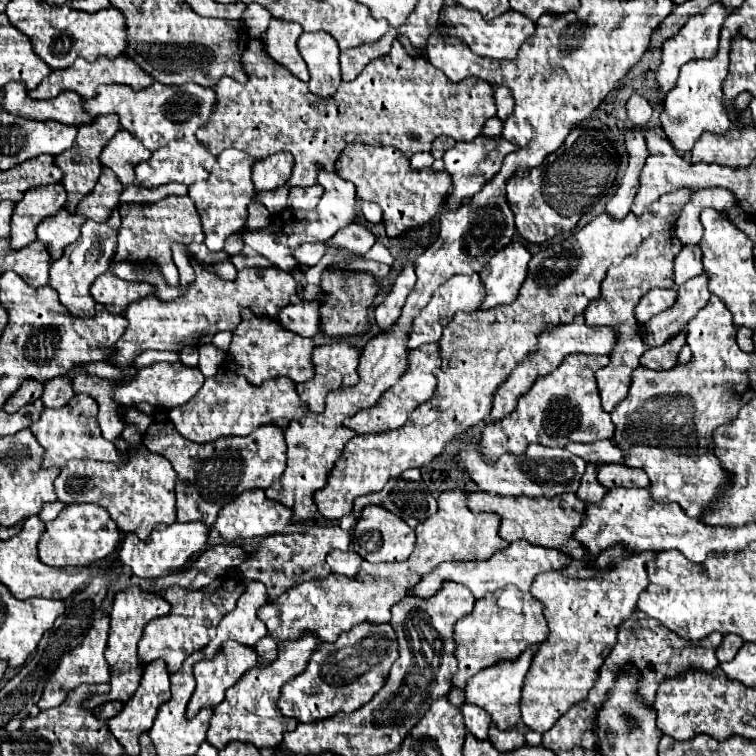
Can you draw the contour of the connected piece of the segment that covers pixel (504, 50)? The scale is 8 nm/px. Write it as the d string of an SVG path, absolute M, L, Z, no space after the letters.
M449 6L439 14L439 30L443 30L443 34L447 36L455 36L461 38L469 44L469 48L479 54L479 56L487 56L487 58L497 58L497 60L513 60L517 56L519 46L523 44L523 40L527 40L535 30L533 22L529 18L523 18L523 14L509 10L507 14L493 18L493 20L483 20L479 12L475 10L467 10L463 6Z

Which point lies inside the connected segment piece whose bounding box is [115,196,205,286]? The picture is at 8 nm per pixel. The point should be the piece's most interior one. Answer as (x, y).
(149, 231)

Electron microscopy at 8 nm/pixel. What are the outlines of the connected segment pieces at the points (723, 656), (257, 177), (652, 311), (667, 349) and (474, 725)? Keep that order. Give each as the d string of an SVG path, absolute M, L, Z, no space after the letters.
M729 634L729 636L723 638L723 642L719 644L719 648L715 650L715 656L717 656L719 662L731 660L741 646L743 646L743 640L741 640L737 634Z
M279 152L273 156L267 156L263 160L257 160L253 166L253 184L255 190L275 190L283 186L291 172L293 172L293 156L289 152Z
M665 288L649 290L635 306L635 318L639 324L643 324L647 322L647 318L667 310L667 306L673 306L673 304L675 304L675 290L665 290Z
M685 330L675 334L663 346L649 348L641 358L641 366L651 370L669 370L677 364L677 354L681 352L683 346L685 346Z
M463 704L461 706L461 712L463 712L463 718L465 718L465 728L479 740L487 740L487 730L491 726L491 718L487 718L487 712L485 710L479 710L477 706L467 706Z

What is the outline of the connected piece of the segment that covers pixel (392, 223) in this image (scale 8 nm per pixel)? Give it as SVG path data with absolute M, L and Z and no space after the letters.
M347 144L335 162L335 174L355 184L357 200L369 200L381 206L385 234L389 238L401 238L405 232L429 224L439 214L441 202L445 202L451 192L451 176L445 170L411 170L409 158L393 146Z

